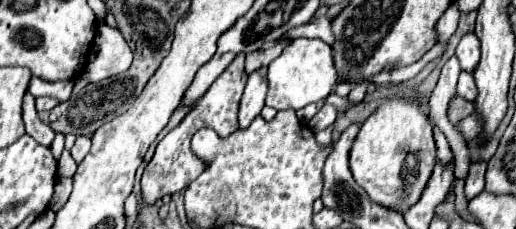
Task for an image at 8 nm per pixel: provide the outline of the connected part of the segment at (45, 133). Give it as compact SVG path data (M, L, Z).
M26 93L26 105L24 105L24 125L26 125L26 133L30 137L34 137L40 145L46 145L50 147L52 141L54 141L54 131L42 123L38 119L38 113L36 113L36 107L34 107L34 97L30 93Z

